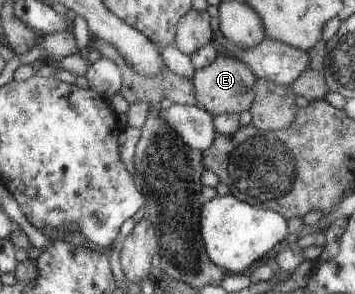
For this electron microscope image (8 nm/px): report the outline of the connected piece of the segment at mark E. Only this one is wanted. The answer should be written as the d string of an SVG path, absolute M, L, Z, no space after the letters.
M217 56L212 63L202 69L192 70L193 104L203 109L212 117L222 114L240 115L249 110L256 97L255 86L257 78L253 72L239 60L231 56Z

